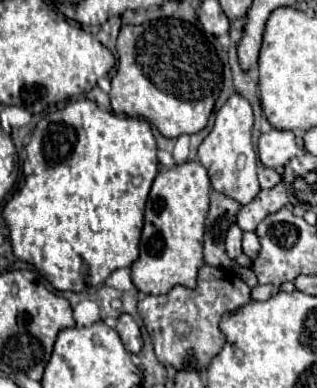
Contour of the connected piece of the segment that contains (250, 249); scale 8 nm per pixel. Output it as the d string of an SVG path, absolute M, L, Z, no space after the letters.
M245 232L245 234L243 234L243 252L245 252L251 260L255 260L257 254L259 254L259 250L261 250L261 244L259 244L257 234L255 234L255 232Z

